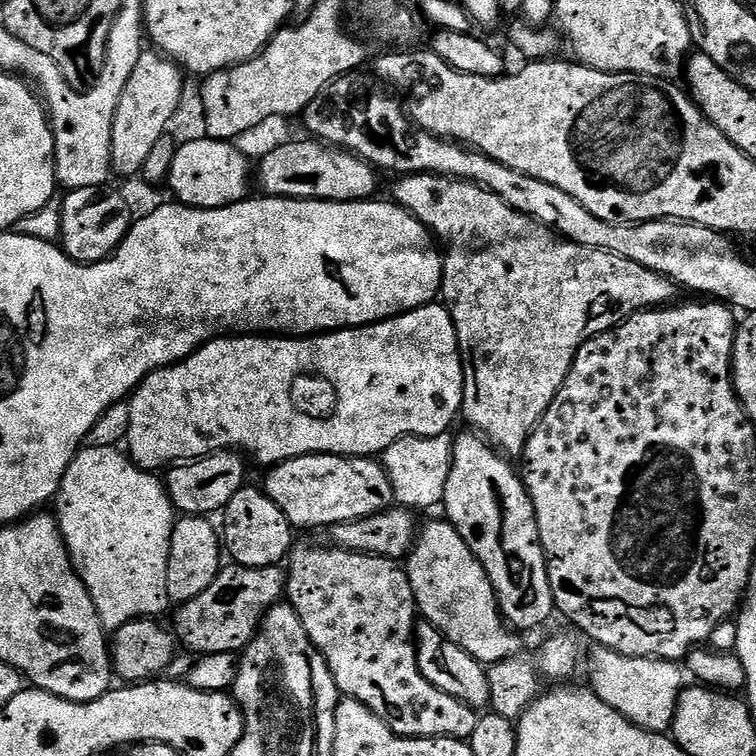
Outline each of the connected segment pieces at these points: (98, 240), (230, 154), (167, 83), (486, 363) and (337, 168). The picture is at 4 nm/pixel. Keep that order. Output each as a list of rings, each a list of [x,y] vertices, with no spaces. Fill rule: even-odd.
[[[112,186],[74,190],[65,197],[60,207],[59,247],[63,248],[75,264],[96,264],[99,260],[108,259],[126,239],[134,223],[127,198],[122,193],[115,192]]]
[[[188,140],[181,143],[174,154],[174,162],[166,181],[166,188],[173,192],[175,199],[188,208],[225,208],[236,204],[249,195],[248,160],[236,149],[235,143],[227,140]]]
[[[146,50],[138,58],[138,66],[134,66],[134,74],[130,74],[130,82],[126,82],[126,90],[122,90],[122,98],[118,98],[118,110],[114,114],[114,134],[112,135],[112,171],[118,177],[139,177],[144,171],[146,158],[150,158],[150,150],[169,131],[168,123],[176,116],[180,108],[180,99],[184,96],[185,73],[174,60],[156,50]]]
[[[408,174],[397,180],[400,181],[393,186],[391,199],[412,216],[416,216],[418,222],[424,224],[442,249],[444,277],[440,283],[440,296],[454,322],[456,341],[460,347],[460,361],[464,363],[463,419],[468,419],[473,424],[469,425],[501,453],[509,457],[521,457],[530,434],[536,429],[538,422],[546,414],[550,402],[554,402],[558,390],[566,382],[570,374],[570,366],[580,347],[590,338],[623,324],[636,312],[647,312],[671,305],[675,301],[672,299],[675,298],[676,292],[678,293],[678,286],[669,276],[663,276],[661,272],[655,272],[646,266],[638,266],[638,262],[630,262],[630,258],[622,258],[618,254],[601,248],[588,248],[585,244],[565,240],[563,236],[553,232],[548,225],[539,224],[534,218],[522,214],[516,208],[511,208],[506,201],[498,198],[498,194],[494,194],[489,188],[481,188],[479,184],[474,184],[470,180],[454,180],[451,176],[427,174]]]
[[[307,138],[308,140],[292,140],[289,144],[280,144],[273,152],[268,152],[260,160],[260,188],[264,196],[280,196],[284,200],[333,200],[334,202],[342,202],[348,204],[351,200],[371,200],[377,195],[376,192],[376,175],[377,169],[369,164],[367,160],[357,156],[355,152],[349,152],[343,148],[329,146],[315,138]]]

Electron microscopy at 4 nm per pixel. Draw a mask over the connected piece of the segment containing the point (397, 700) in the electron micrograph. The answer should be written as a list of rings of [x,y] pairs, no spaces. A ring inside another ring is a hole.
[[[300,543],[293,547],[286,561],[286,600],[298,614],[302,626],[306,626],[310,642],[314,642],[327,662],[336,689],[347,699],[362,702],[362,706],[382,718],[382,722],[399,736],[414,736],[418,740],[449,736],[467,740],[474,734],[477,709],[433,686],[418,666],[414,639],[418,609],[407,571],[390,558],[327,547]]]

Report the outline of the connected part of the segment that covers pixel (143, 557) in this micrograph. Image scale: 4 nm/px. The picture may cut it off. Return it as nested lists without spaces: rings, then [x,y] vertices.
[[[81,447],[70,462],[54,501],[54,515],[60,521],[60,533],[64,535],[68,557],[80,573],[102,626],[112,634],[131,620],[159,617],[159,612],[169,607],[167,566],[170,562],[171,534],[178,519],[165,481],[156,477],[159,475],[139,468],[120,451],[119,447]]]

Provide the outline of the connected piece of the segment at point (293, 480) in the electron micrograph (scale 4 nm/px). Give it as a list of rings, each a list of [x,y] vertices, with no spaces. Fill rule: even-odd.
[[[312,452],[308,456],[299,456],[283,460],[280,464],[271,465],[267,469],[268,477],[262,483],[262,491],[272,499],[286,514],[286,518],[292,524],[293,529],[321,528],[327,530],[333,524],[342,522],[354,522],[367,516],[373,516],[379,512],[385,512],[393,507],[392,483],[388,477],[388,471],[384,469],[379,459],[366,456],[335,456],[329,452]]]

